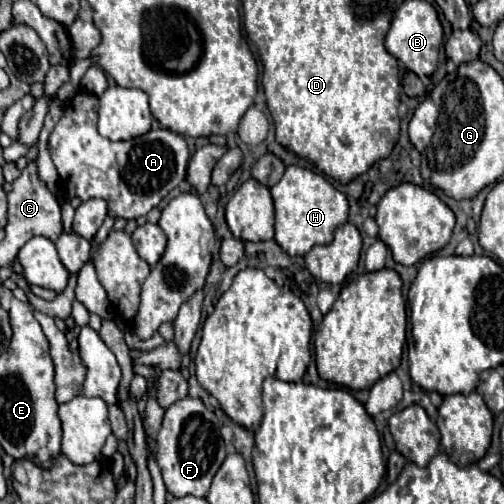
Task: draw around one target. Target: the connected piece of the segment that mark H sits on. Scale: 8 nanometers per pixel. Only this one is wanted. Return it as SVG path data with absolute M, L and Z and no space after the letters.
M287 166L283 178L271 188L275 204L275 242L289 256L305 256L313 246L325 246L339 224L347 222L349 204L321 174L309 168Z

